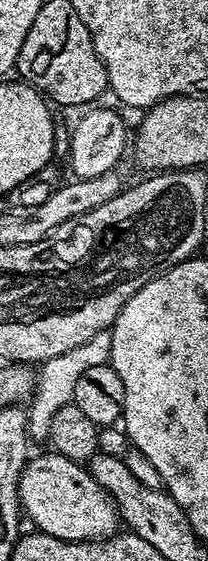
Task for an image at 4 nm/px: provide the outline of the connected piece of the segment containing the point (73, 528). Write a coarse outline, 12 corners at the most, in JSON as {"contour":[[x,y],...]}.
{"contour":[[30,456],[24,516],[64,541],[111,537],[117,503],[80,461]]}

